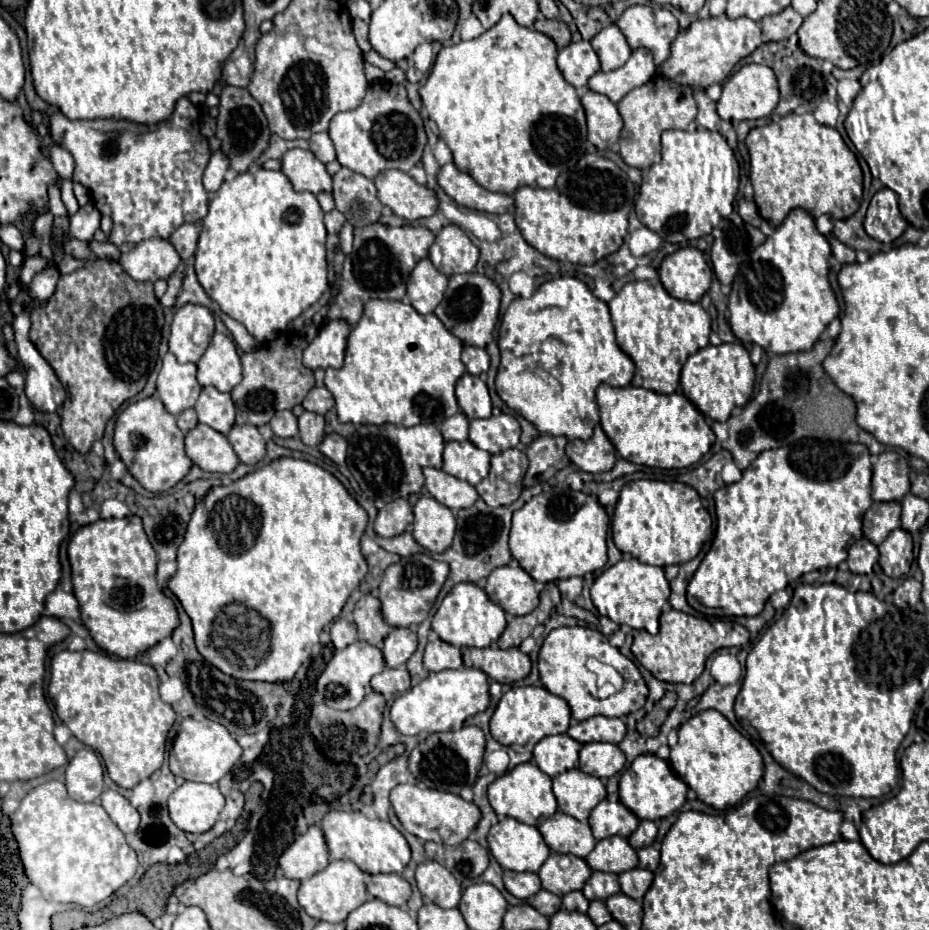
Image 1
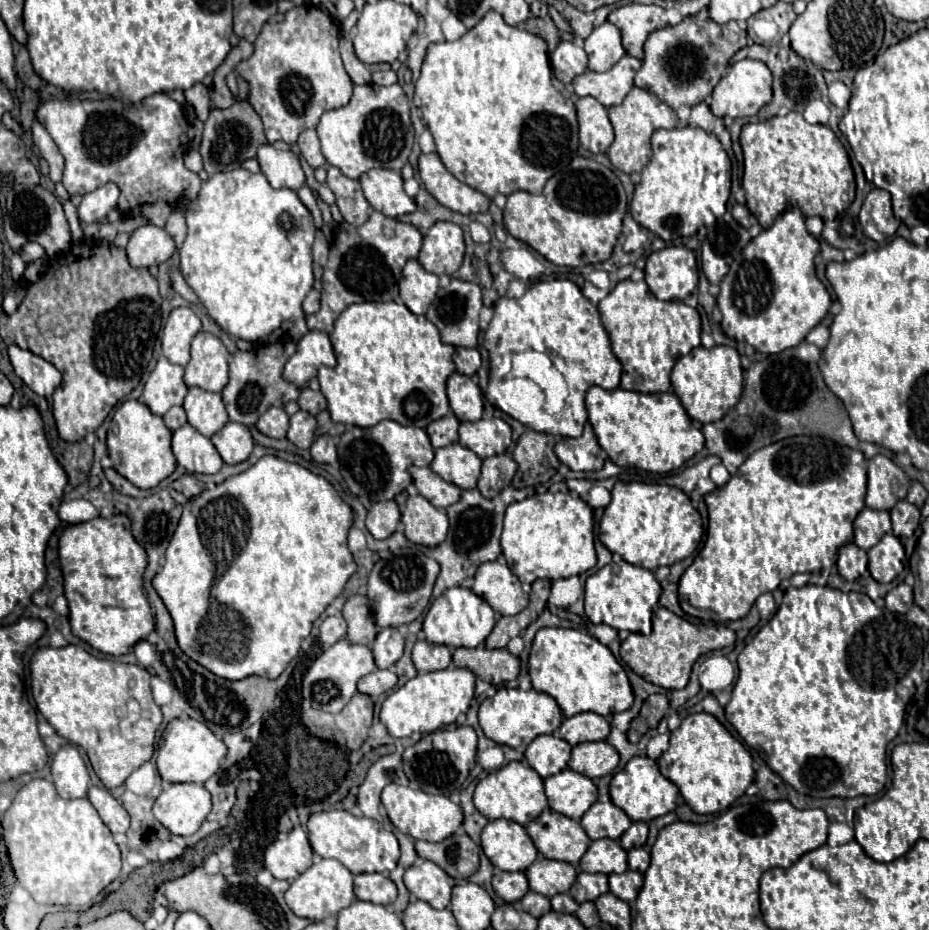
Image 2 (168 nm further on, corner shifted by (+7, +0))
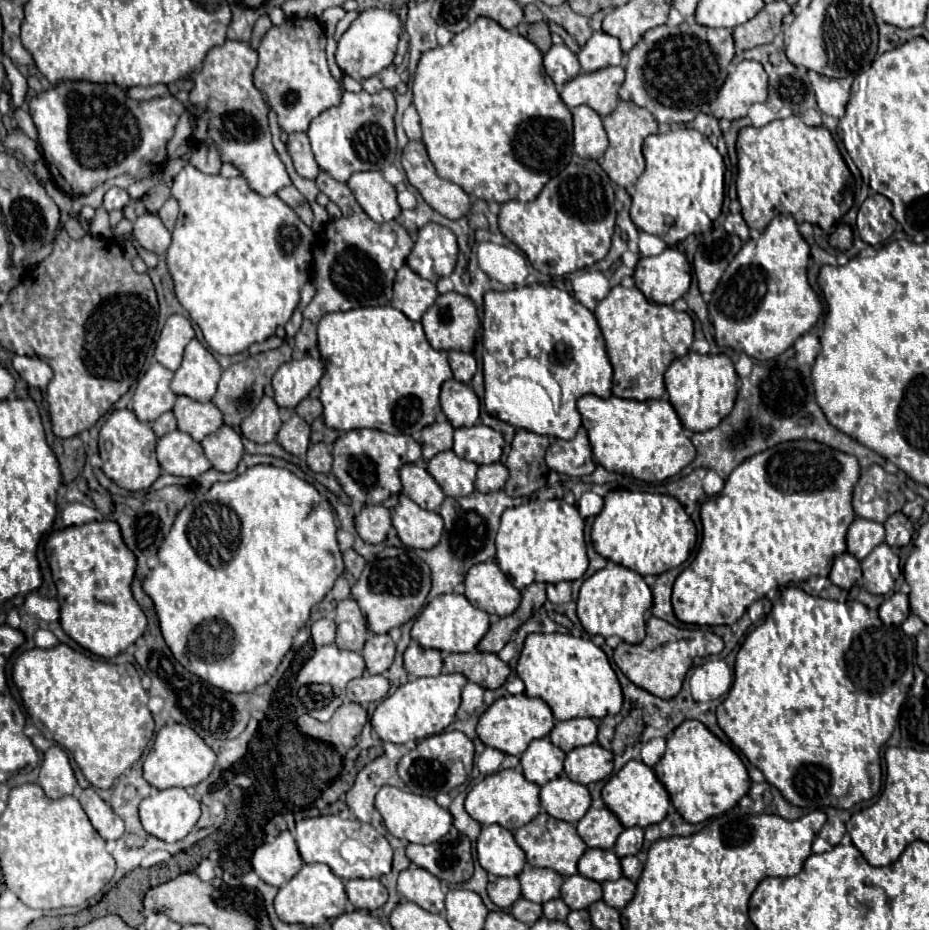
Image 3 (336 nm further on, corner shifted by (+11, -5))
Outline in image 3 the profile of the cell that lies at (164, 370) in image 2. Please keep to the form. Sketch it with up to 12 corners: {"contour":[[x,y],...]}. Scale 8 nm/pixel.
{"contour":[[151,363],[133,393],[131,411],[155,421],[173,409],[173,371]]}

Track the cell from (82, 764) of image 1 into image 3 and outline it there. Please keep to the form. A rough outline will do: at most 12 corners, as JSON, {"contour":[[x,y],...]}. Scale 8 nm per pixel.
{"contour":[[51,745],[39,769],[45,795],[71,795],[77,779],[67,753]]}

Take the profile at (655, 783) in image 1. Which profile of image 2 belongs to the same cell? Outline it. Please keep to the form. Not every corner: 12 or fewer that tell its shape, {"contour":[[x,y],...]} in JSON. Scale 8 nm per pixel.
{"contour":[[633,756],[611,780],[611,802],[649,822],[679,788],[655,760]]}

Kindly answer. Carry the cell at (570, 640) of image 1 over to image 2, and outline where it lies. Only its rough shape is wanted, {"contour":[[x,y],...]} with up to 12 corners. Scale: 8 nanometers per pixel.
{"contour":[[541,628],[533,690],[567,718],[633,704],[623,666],[581,630]]}

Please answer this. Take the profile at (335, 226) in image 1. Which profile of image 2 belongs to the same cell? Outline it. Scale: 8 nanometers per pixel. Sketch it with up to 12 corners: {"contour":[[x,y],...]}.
{"contour":[[307,186],[297,192],[301,202],[313,214],[315,226],[321,228],[323,218],[313,192]]}

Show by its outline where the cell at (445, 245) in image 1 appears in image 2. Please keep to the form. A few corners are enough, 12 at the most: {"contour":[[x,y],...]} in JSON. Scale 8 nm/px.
{"contour":[[435,222],[417,260],[453,276],[465,256],[463,230]]}

